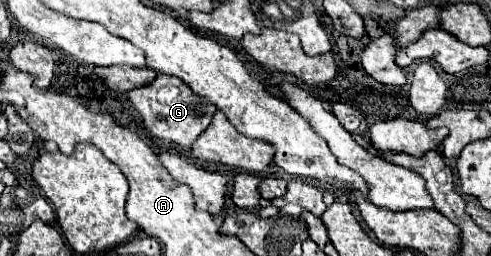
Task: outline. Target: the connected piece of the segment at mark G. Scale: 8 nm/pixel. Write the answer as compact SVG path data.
M157 75L153 83L127 91L127 99L133 103L133 107L143 119L145 129L151 135L163 141L173 141L181 147L191 147L193 139L197 139L201 131L207 129L213 119L213 113L217 111L207 99L197 97L181 79L169 75Z

